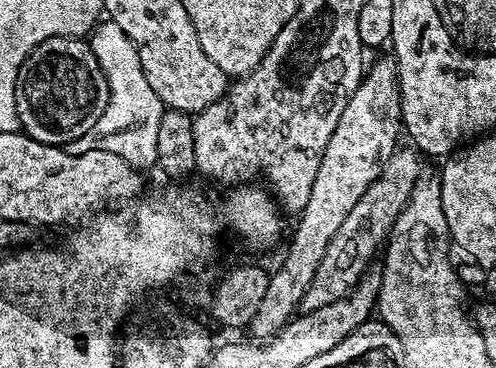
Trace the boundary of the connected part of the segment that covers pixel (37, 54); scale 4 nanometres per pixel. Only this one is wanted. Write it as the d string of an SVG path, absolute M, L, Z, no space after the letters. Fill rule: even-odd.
M53 37L48 39L44 43L40 43L30 54L24 59L24 63L20 67L18 72L18 78L16 79L16 111L18 112L18 124L21 132L27 133L32 139L36 139L40 143L45 145L56 145L59 147L65 147L72 143L73 140L80 139L86 135L88 131L91 131L95 126L97 120L100 119L100 115L104 114L105 108L108 107L109 101L109 83L105 77L104 71L101 69L100 63L96 59L96 55L90 50L89 40L81 37Z

